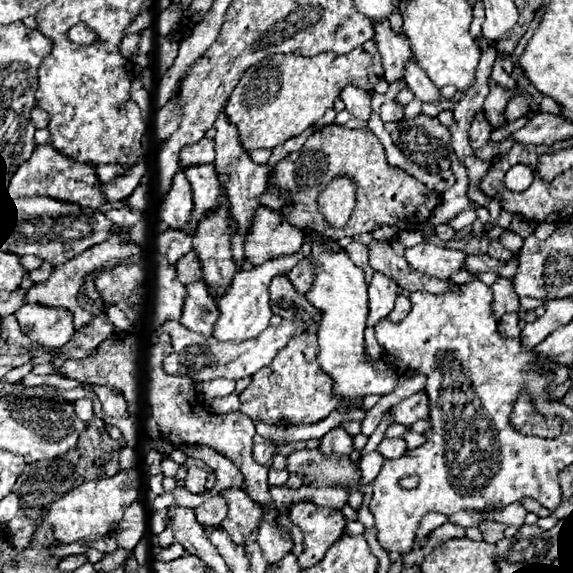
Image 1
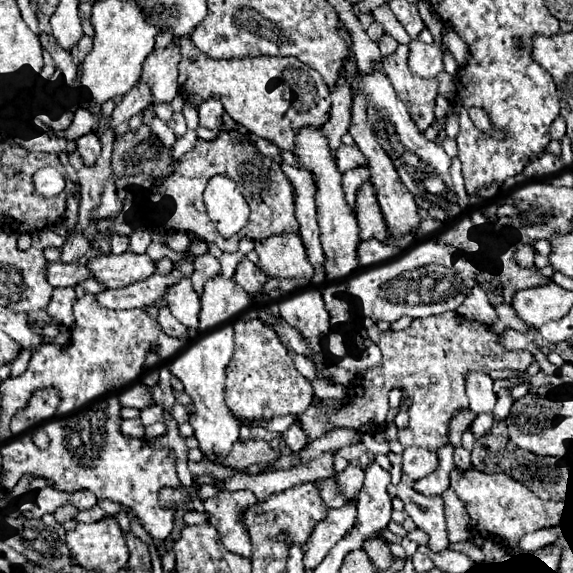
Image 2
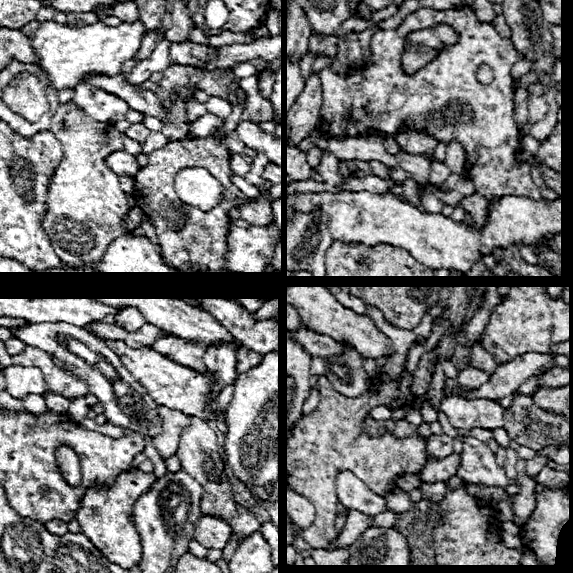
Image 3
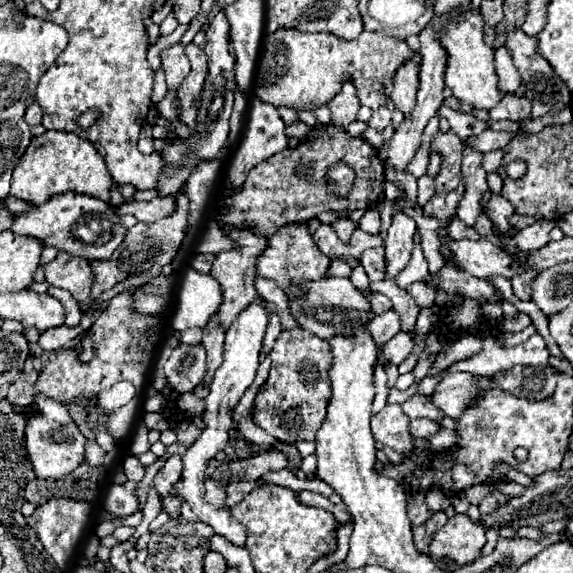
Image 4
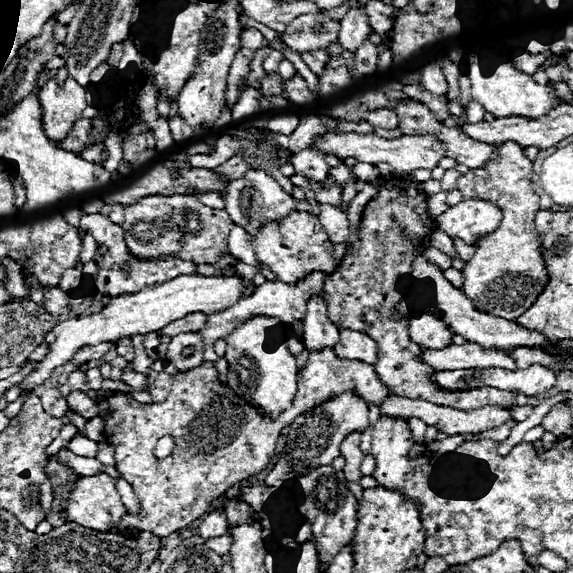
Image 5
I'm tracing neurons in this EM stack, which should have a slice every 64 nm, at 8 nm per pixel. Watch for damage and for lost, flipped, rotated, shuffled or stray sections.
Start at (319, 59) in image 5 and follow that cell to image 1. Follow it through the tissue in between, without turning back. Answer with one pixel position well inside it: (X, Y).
(505, 299)

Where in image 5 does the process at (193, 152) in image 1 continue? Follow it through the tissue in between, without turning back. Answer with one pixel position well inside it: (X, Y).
(426, 331)

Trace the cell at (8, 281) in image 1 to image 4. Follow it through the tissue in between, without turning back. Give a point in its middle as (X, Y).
(6, 264)

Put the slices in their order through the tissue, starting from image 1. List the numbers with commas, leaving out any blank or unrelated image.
1, 2, 3, 4, 5

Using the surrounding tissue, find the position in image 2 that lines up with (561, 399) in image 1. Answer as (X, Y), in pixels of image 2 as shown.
(11, 411)

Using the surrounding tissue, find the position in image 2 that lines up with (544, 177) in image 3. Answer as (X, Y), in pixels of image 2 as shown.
(131, 521)

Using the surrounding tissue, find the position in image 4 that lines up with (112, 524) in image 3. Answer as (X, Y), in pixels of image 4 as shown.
(50, 172)

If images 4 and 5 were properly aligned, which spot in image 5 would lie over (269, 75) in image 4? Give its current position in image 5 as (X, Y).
(486, 296)

